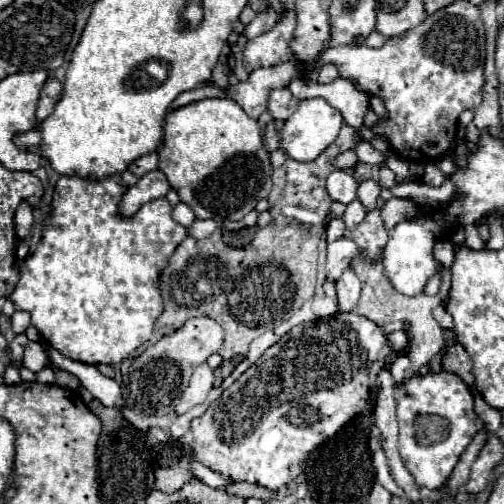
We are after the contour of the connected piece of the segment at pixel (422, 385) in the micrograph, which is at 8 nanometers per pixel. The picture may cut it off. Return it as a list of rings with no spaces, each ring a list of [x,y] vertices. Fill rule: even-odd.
[[[449,372],[413,376],[395,390],[399,422],[399,454],[421,488],[439,490],[451,476],[459,456],[465,452],[483,422],[473,412],[473,396],[463,380]]]

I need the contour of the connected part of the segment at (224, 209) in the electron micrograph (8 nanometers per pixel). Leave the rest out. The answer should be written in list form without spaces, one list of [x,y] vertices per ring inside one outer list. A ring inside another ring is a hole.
[[[205,98],[167,114],[159,170],[199,220],[211,218],[217,224],[241,220],[259,200],[267,198],[273,172],[257,120],[249,118],[237,102],[225,98]]]

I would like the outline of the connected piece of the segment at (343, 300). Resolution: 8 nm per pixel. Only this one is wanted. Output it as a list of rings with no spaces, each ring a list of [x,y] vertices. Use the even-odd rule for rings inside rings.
[[[347,268],[343,272],[343,276],[335,282],[337,286],[337,308],[339,312],[351,312],[357,302],[359,302],[359,294],[361,294],[361,282],[355,276],[355,272],[351,268]]]

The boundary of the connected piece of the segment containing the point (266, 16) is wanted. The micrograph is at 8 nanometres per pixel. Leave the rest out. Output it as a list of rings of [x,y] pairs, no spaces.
[[[273,8],[265,10],[265,12],[260,12],[256,14],[253,21],[245,27],[245,36],[247,40],[251,38],[257,38],[257,36],[270,30],[279,18],[279,13],[277,13]]]

